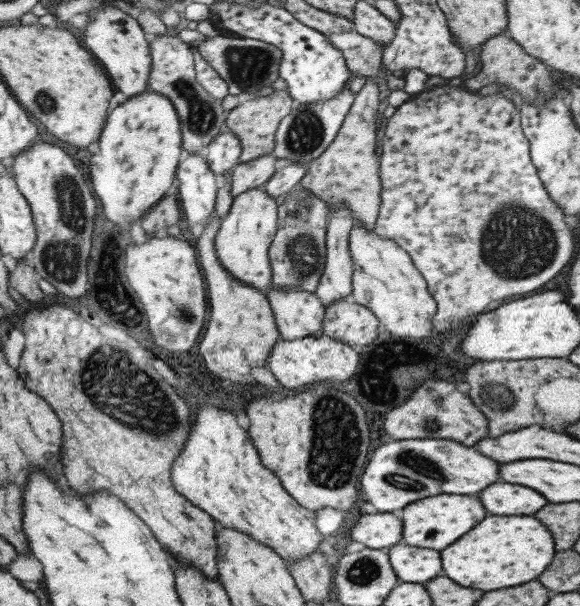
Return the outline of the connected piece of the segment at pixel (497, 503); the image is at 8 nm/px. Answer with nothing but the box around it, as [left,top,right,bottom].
[479,482,545,516]

